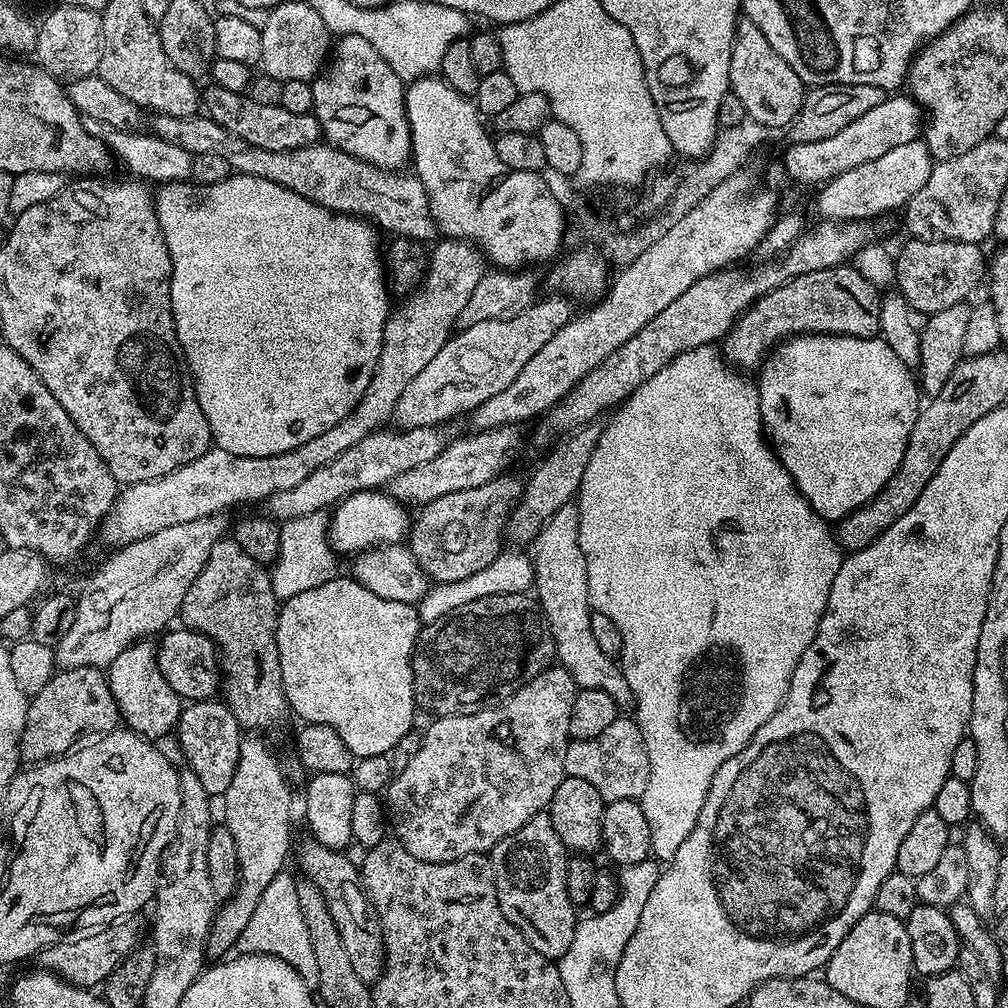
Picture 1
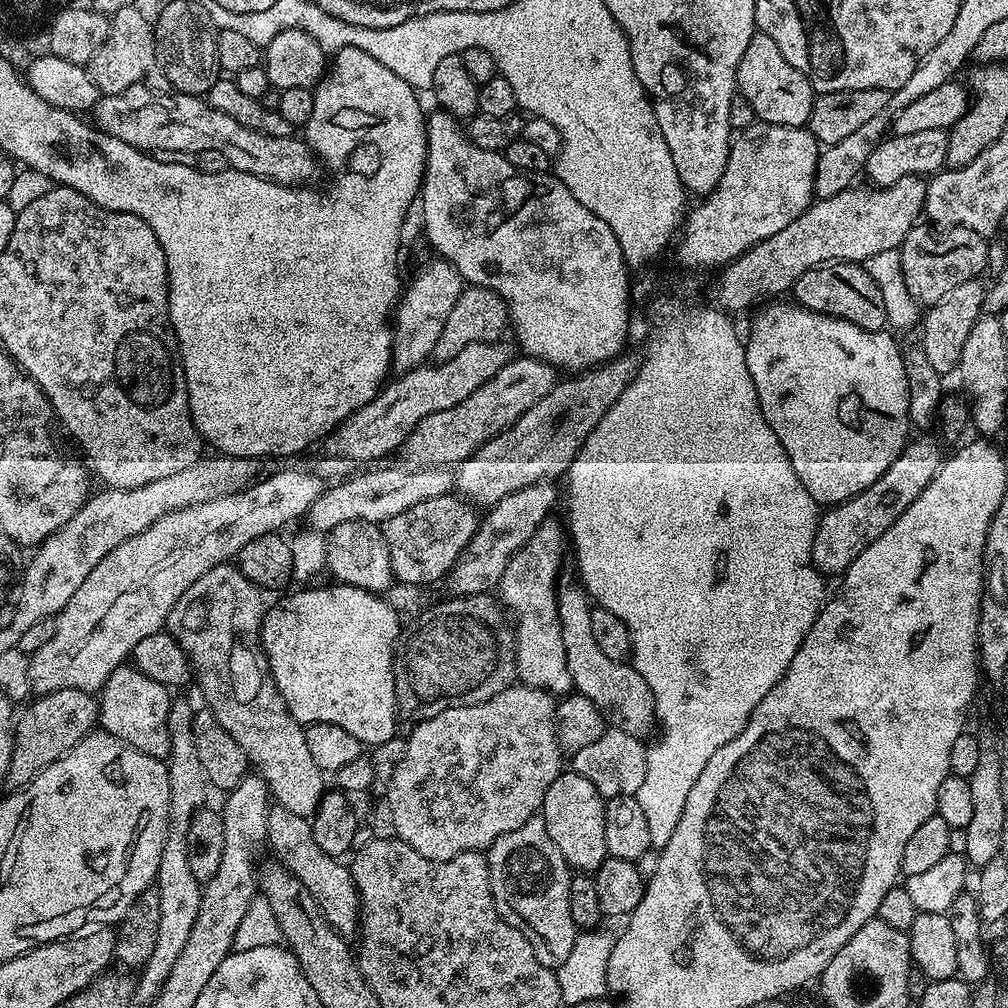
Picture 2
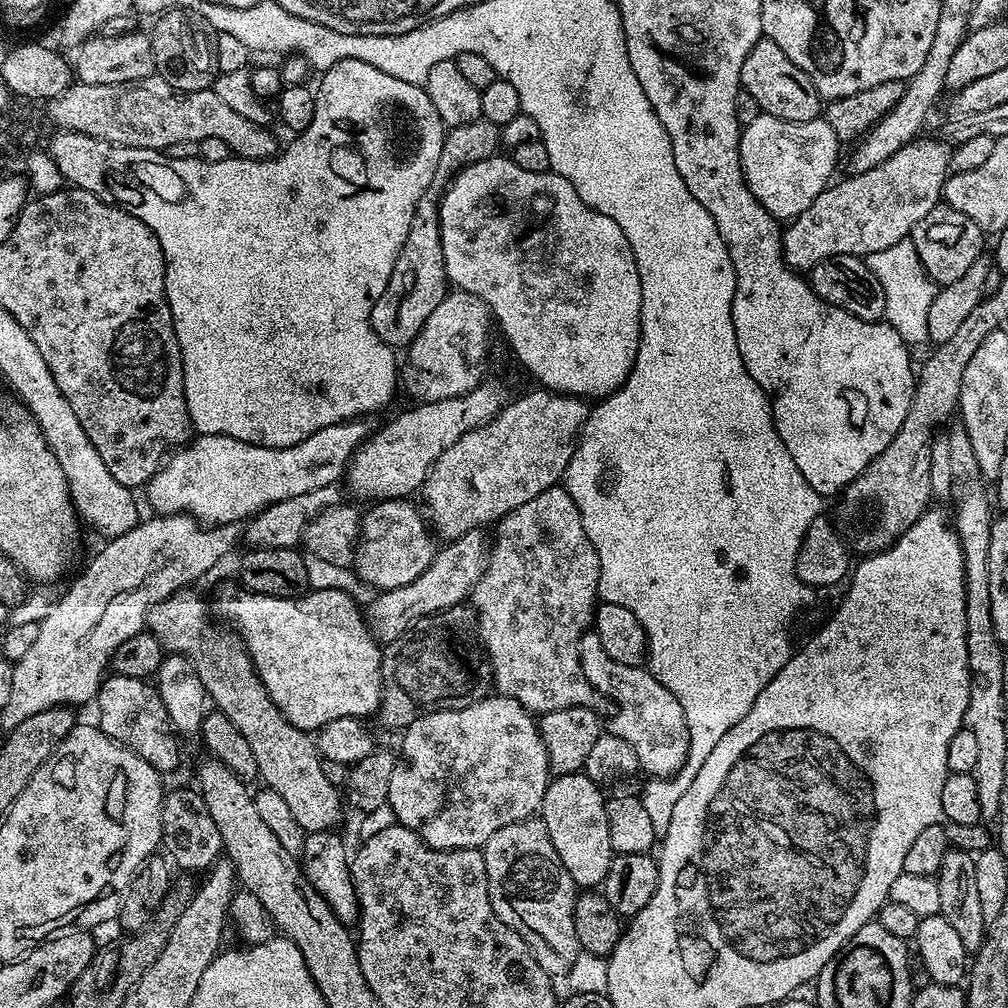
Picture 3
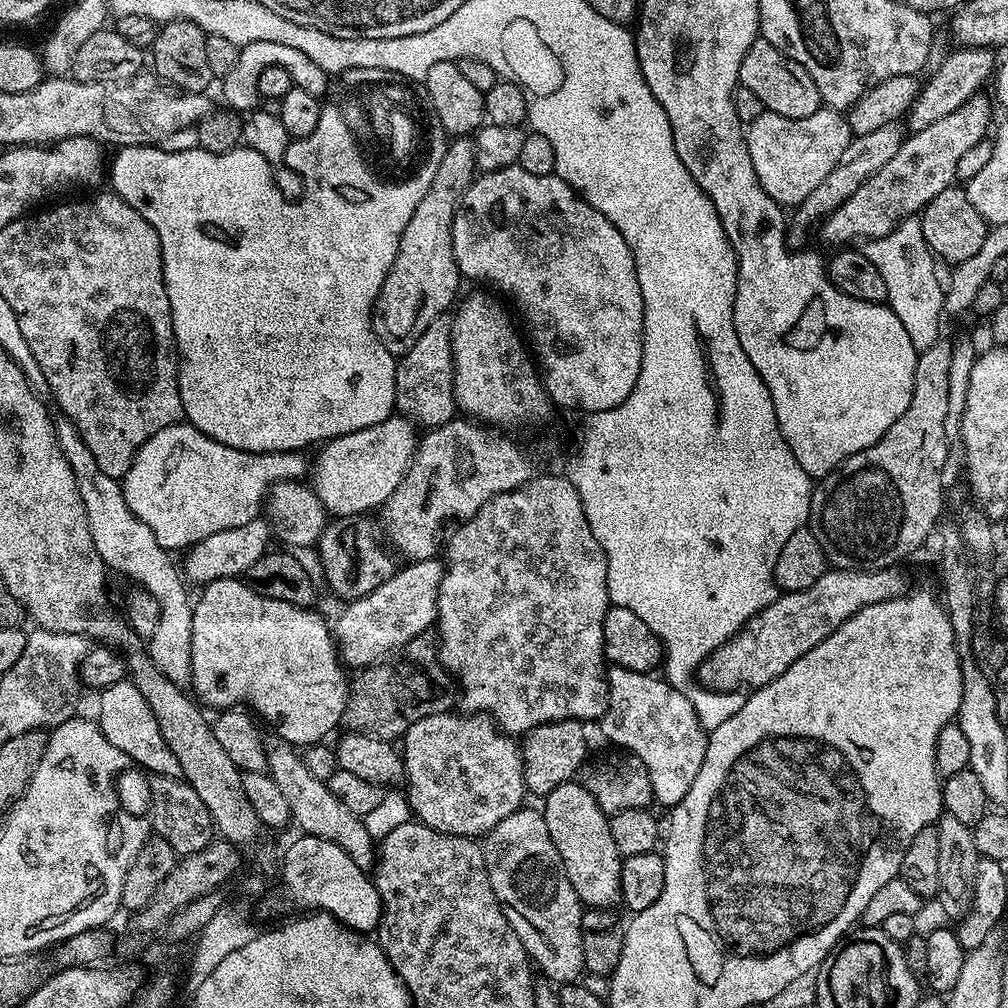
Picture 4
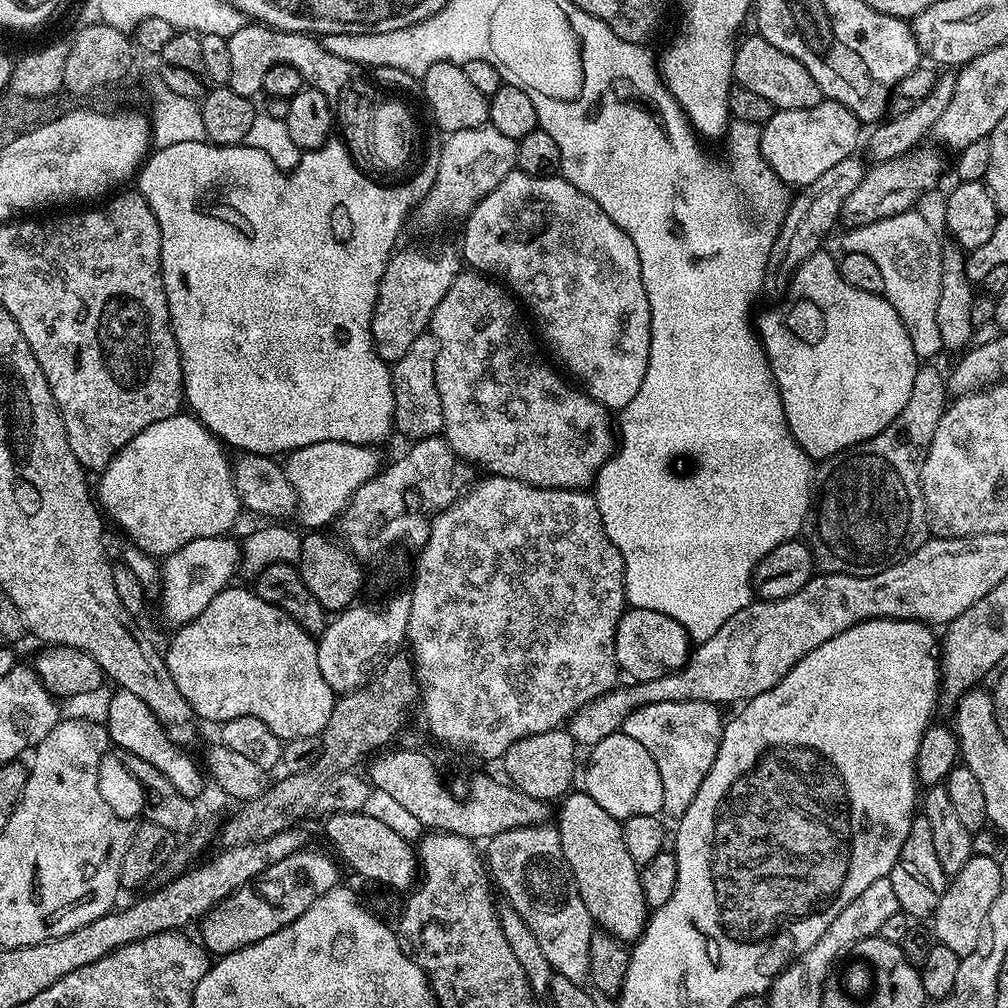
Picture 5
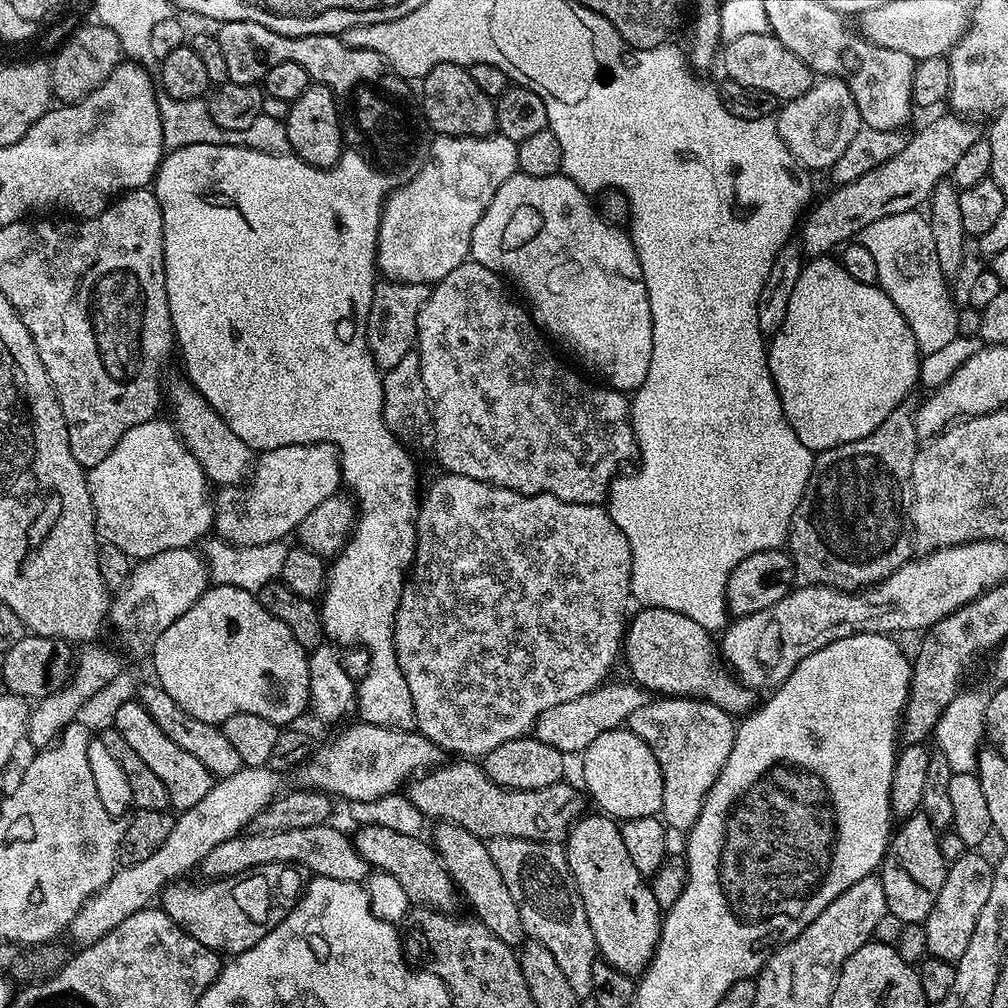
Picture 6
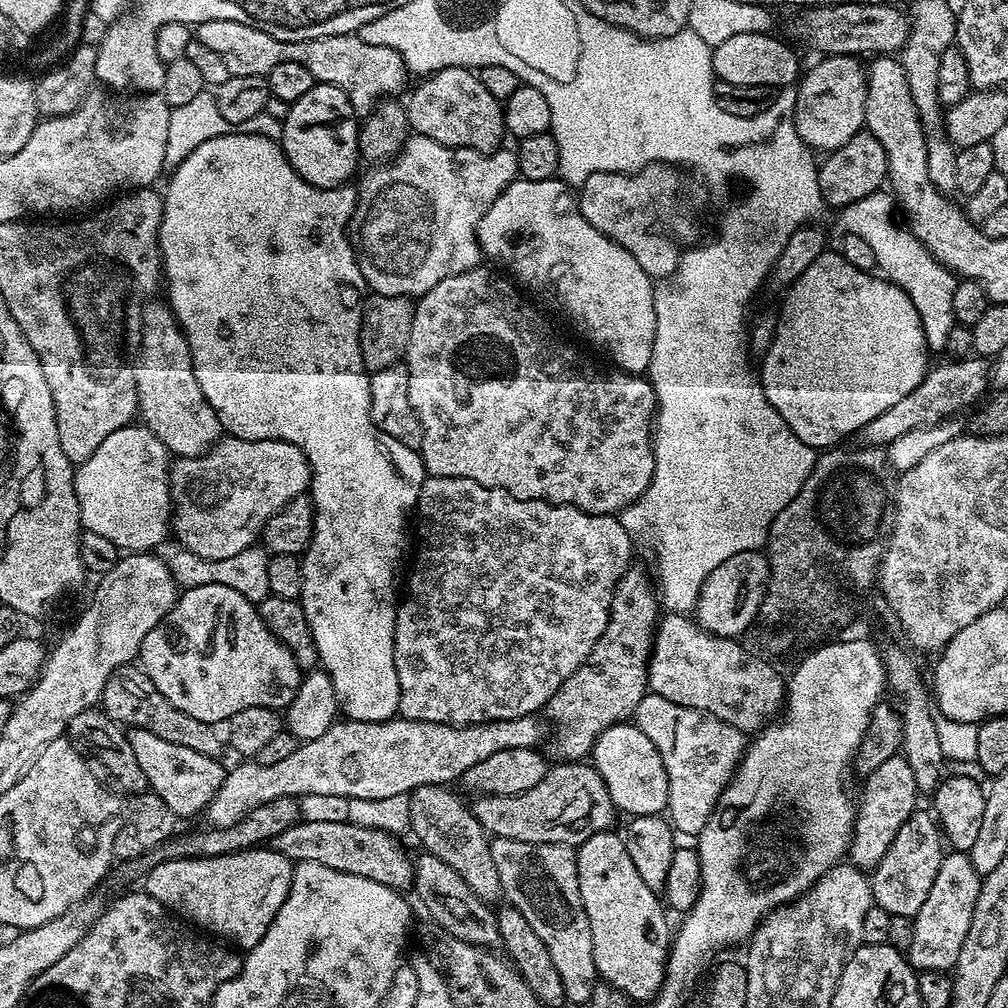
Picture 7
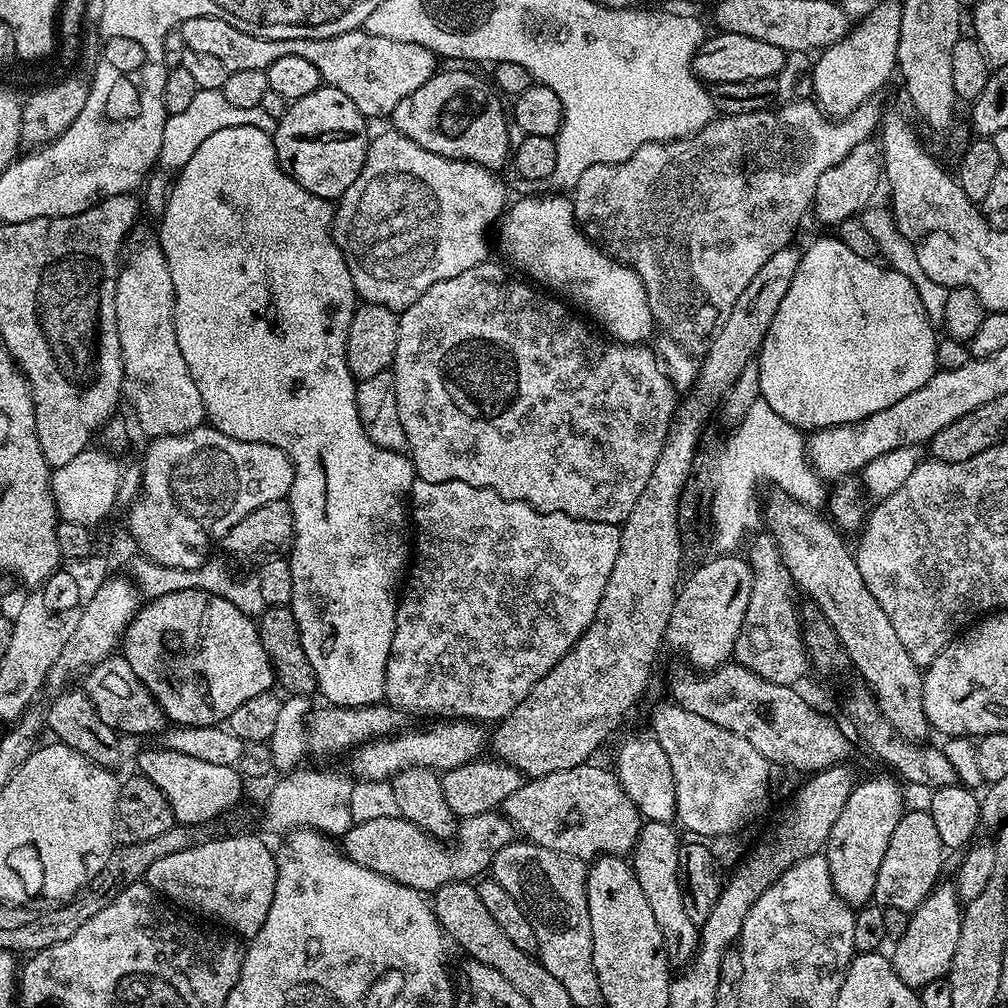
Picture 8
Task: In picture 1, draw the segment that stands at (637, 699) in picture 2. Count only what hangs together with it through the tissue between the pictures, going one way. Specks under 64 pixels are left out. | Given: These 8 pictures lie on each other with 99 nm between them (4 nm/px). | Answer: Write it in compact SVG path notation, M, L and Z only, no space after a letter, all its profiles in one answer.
M576 502L563 504L538 530L530 545L530 576L534 581L534 595L544 613L544 622L556 647L556 660L574 678L577 689L602 690L610 694L617 706L633 703L632 691L624 673L615 659L602 650L590 630L590 618L594 611L588 602L586 558L578 538L580 505Z

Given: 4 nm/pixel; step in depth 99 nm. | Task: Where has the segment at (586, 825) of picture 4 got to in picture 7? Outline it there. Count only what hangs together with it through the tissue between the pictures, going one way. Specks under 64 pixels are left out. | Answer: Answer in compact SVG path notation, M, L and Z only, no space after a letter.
M616 830L599 832L590 838L586 838L586 842L578 845L576 848L576 869L578 870L578 890L582 894L582 906L586 910L586 918L590 918L590 938L594 942L594 966L596 967L597 977L599 977L603 983L622 990L622 994L626 994L633 1002L653 1000L664 984L664 974L668 962L668 953L670 951L670 928L668 932L668 920L664 917L666 908L662 903L661 897L658 895L657 889L646 886L646 882L642 882L642 877L638 875L634 861L632 861L630 854L626 850L623 835L621 835L619 831L616 832Z

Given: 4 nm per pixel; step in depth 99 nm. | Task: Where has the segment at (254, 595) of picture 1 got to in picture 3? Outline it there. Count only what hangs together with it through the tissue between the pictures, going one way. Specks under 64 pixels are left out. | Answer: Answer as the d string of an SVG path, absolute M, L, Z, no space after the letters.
M188 590L152 604L148 611L147 631L158 638L165 649L185 656L195 666L215 711L226 714L226 718L238 726L238 734L242 734L250 745L254 762L258 762L259 779L264 780L263 787L274 790L274 794L286 801L298 826L302 826L308 834L335 829L335 824L340 820L342 792L322 771L322 757L316 750L315 739L294 727L282 710L274 706L262 678L252 665L243 640L235 631L219 632L212 625L214 616L209 601L207 604L198 593L192 591L196 590Z

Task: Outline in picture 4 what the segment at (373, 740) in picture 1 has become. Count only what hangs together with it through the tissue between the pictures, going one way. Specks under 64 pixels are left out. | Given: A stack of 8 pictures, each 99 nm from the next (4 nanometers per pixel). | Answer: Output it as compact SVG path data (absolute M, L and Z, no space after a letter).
M240 578L215 580L203 585L201 592L204 593L195 597L192 610L191 691L215 710L232 710L245 700L247 707L287 744L307 746L327 741L328 735L341 727L350 687L350 676L336 651L329 621L327 624L312 608L299 608L290 606L290 602L278 602L278 598L266 598Z

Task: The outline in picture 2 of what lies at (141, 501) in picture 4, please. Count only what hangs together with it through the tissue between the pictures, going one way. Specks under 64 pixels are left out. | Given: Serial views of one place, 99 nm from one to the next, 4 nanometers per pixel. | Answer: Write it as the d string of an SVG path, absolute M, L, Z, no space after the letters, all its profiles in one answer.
M478 340L458 350L454 358L412 368L409 372L400 372L397 380L389 379L381 387L379 396L366 402L366 406L354 410L350 418L346 418L333 432L328 433L327 455L345 462L353 460L356 464L362 464L370 460L380 460L383 456L390 455L395 448L396 451L403 449L405 440L414 430L414 426L422 422L422 418L438 414L438 410L450 410L458 406L458 402L470 398L470 394L474 394L478 386L494 378L494 374L498 374L498 370L502 370L502 366L506 366L513 356L514 352L504 342Z

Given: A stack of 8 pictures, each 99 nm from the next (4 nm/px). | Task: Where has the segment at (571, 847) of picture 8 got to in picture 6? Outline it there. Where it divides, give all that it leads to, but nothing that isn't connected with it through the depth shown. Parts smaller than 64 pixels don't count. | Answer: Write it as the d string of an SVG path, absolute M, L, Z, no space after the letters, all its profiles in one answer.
M468 758L453 761L453 764L444 762L431 772L417 775L407 785L407 798L429 821L460 824L464 830L470 830L470 834L485 842L494 838L556 842L585 815L585 793L569 782L542 786L542 790L515 792L498 786L498 782L491 780L479 763Z

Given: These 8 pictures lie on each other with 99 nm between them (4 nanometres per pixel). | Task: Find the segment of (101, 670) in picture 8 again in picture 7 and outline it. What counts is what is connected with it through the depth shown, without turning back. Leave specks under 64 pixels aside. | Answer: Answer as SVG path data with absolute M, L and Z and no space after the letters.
M125 666L116 671L106 682L102 697L102 710L116 724L125 729L141 728L150 730L150 734L158 734L165 742L175 742L178 746L186 746L190 750L198 750L198 754L219 757L220 751L225 751L226 744L213 725L193 718L190 714L178 710L154 682L145 674L139 666Z

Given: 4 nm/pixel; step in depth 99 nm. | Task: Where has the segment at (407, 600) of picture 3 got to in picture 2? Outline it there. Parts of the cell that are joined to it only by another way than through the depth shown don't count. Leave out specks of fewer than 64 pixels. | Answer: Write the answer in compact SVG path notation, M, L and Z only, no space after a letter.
M545 482L526 486L514 494L506 494L506 498L502 498L502 502L494 505L491 511L481 519L480 525L476 527L474 538L468 543L468 549L464 551L463 556L446 577L446 584L453 588L456 596L476 596L479 592L491 593L499 585L502 574L510 560L514 558L514 554L518 550L522 550L522 546L526 546L526 542L530 542L530 538L536 533L538 526L542 526L542 522L553 515L552 507L556 504L556 486L555 483Z

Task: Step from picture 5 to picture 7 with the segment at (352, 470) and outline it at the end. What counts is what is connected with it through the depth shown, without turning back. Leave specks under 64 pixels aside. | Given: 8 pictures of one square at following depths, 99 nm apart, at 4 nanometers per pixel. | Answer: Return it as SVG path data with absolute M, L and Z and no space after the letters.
M224 438L200 456L181 456L170 464L174 501L174 536L198 558L234 558L261 539L266 522L294 498L305 495L312 483L312 468L298 446L281 440L237 440Z

